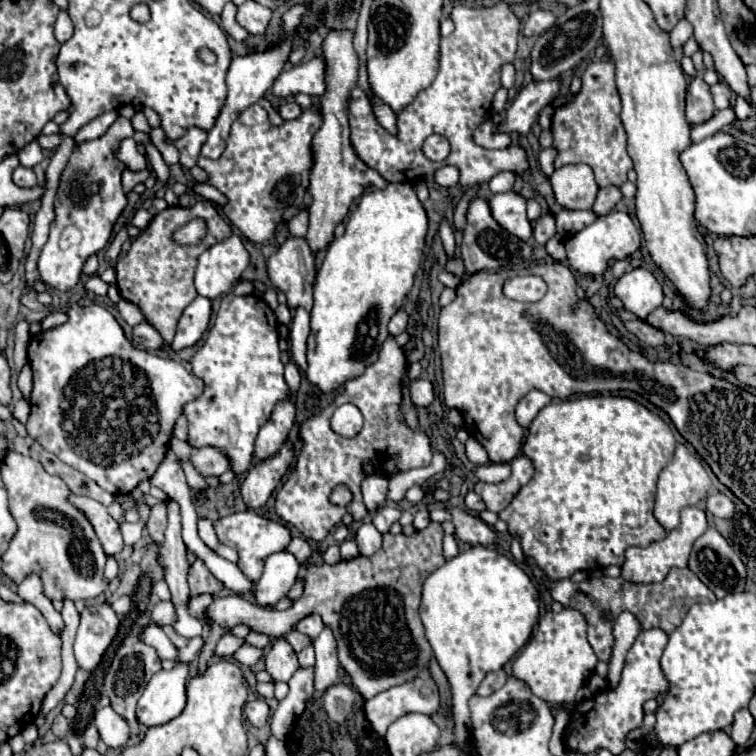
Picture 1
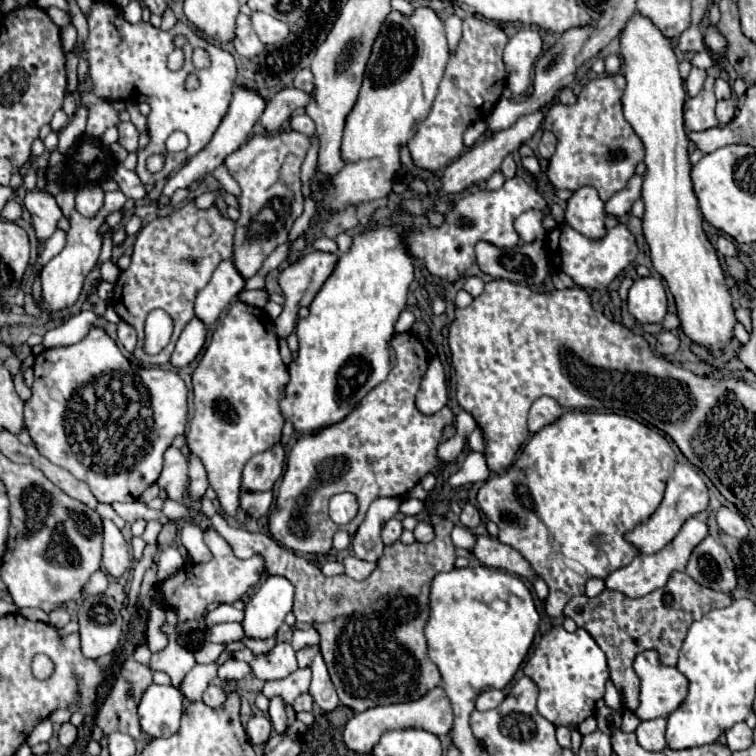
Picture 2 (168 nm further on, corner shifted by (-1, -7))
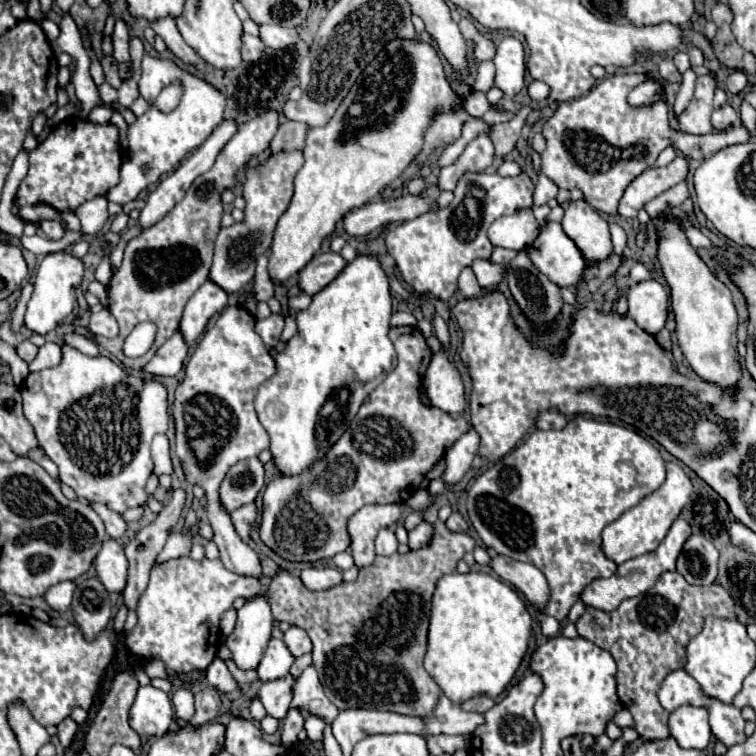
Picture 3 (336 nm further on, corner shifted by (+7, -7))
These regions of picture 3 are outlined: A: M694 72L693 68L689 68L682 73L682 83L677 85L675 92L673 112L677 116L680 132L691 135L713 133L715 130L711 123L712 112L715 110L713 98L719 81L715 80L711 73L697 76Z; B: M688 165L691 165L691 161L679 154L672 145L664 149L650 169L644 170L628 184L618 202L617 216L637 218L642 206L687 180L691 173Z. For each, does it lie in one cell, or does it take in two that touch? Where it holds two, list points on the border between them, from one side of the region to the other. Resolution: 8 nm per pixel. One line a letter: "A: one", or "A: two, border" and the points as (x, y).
A: two, border (697, 76), (692, 97), (678, 116)
B: two, border (678, 153), (664, 166), (651, 168)

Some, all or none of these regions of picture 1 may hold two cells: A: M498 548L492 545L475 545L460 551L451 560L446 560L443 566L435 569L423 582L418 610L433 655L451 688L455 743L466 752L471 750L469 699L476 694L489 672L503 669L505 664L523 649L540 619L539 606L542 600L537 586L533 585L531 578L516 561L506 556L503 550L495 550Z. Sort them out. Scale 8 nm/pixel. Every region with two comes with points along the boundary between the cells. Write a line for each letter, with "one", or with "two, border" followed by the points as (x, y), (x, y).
A: one

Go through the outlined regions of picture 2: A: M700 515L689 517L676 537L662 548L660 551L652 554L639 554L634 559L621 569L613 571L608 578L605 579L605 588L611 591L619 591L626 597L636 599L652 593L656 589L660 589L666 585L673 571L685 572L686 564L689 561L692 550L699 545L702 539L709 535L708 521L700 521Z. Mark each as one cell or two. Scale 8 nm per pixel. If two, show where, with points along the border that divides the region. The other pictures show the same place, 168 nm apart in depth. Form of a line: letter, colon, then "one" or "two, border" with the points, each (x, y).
A: one

